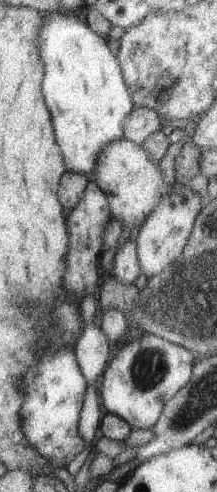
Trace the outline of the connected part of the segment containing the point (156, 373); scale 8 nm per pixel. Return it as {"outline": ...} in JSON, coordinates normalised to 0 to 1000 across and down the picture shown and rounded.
{"outline":[[[664,677],[650,687],[567,697],[544,720],[498,736],[461,780],[461,817],[488,837],[562,850],[608,872],[691,872],[742,846],[751,823],[876,774],[899,734],[876,711],[710,679]]]}

